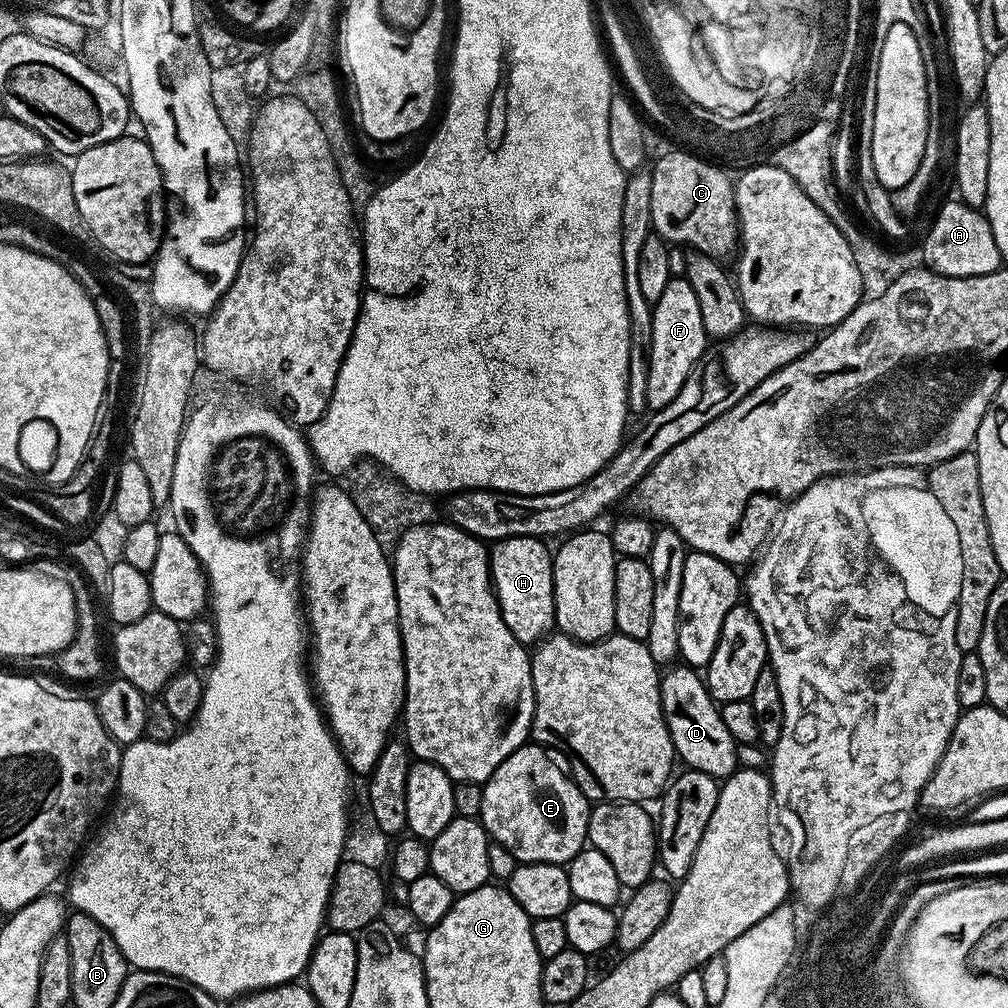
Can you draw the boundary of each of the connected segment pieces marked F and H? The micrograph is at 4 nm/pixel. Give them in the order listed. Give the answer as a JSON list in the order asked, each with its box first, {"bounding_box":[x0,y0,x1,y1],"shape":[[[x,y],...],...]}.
[{"bounding_box":[646,278,710,410],"shape":[[[674,278],[666,290],[662,290],[662,298],[654,301],[652,329],[654,338],[648,359],[650,374],[646,378],[646,402],[649,409],[655,410],[670,406],[670,402],[678,398],[678,390],[682,390],[686,378],[693,375],[695,368],[692,367],[701,363],[710,344],[710,337],[704,333],[702,326],[702,313],[698,310],[694,286],[690,286],[688,280]]]},{"bounding_box":[490,536,556,646],"shape":[[[519,536],[497,540],[490,548],[490,563],[492,565],[492,587],[496,590],[496,601],[500,603],[500,613],[510,626],[510,634],[518,638],[525,646],[535,646],[553,631],[556,622],[554,610],[554,578],[552,577],[553,553],[539,536]]]}]

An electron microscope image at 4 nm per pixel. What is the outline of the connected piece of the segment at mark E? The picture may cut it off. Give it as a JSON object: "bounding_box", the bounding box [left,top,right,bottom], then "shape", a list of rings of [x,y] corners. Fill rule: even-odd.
{"bounding_box":[478,742,590,865],"shape":[[[535,742],[523,744],[505,758],[498,770],[494,770],[494,774],[482,785],[484,793],[478,817],[480,823],[495,843],[506,846],[506,850],[510,850],[510,854],[514,854],[514,858],[522,864],[550,862],[567,865],[585,848],[588,839],[590,801],[571,775],[565,769],[563,772],[547,755],[551,756]]]}

